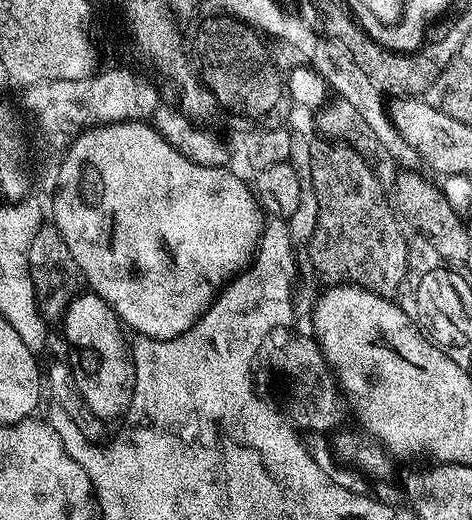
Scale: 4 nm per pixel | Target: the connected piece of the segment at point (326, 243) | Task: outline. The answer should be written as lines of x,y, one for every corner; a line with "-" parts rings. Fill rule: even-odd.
315,138
310,144
310,156
313,188
319,205
315,235
308,250
308,258
310,257
310,263
314,266
313,274
319,280
327,279
325,282
330,285
362,287
376,295
393,296
411,266
412,251
410,255
406,235
402,232
403,224
392,206
391,196
388,191
386,196
386,191
382,188
385,187
383,180
379,179
376,173
372,173
365,157
349,144
337,139

